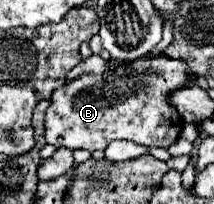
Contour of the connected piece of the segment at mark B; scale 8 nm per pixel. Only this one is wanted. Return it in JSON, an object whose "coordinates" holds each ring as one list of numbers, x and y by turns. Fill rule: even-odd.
{"coordinates":[[145,55,131,63,121,63,115,67,115,71,91,75,85,73,71,81,69,85,59,87,53,97,51,105,45,115,45,139,47,143,55,147,67,147,67,149,87,149,97,151,105,149,115,139,133,141,145,147,169,147,183,131,183,121,175,109,175,105,169,101,169,93,175,93,177,89,191,85,193,73,187,69,187,63,181,59,171,59,167,55]]}

